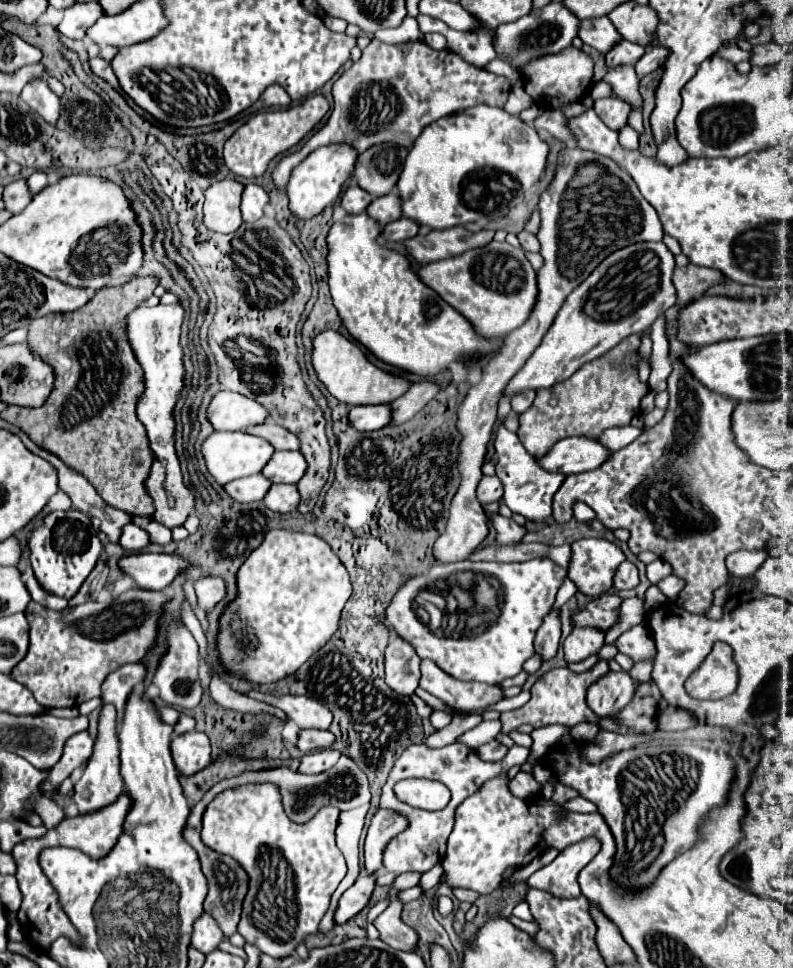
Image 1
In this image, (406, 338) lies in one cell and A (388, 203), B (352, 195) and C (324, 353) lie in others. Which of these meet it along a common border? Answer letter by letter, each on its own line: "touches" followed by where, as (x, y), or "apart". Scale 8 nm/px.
A: touches (375, 218)
B: touches (354, 213)
C: touches (356, 341)

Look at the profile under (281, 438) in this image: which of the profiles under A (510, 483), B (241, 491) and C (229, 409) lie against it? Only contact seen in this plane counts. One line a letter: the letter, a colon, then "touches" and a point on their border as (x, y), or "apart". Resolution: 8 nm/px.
A: apart
B: apart
C: touches (256, 424)

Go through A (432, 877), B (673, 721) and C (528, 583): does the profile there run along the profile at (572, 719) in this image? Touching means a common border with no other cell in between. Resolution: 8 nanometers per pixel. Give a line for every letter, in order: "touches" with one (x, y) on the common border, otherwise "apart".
A: apart
B: apart
C: apart

